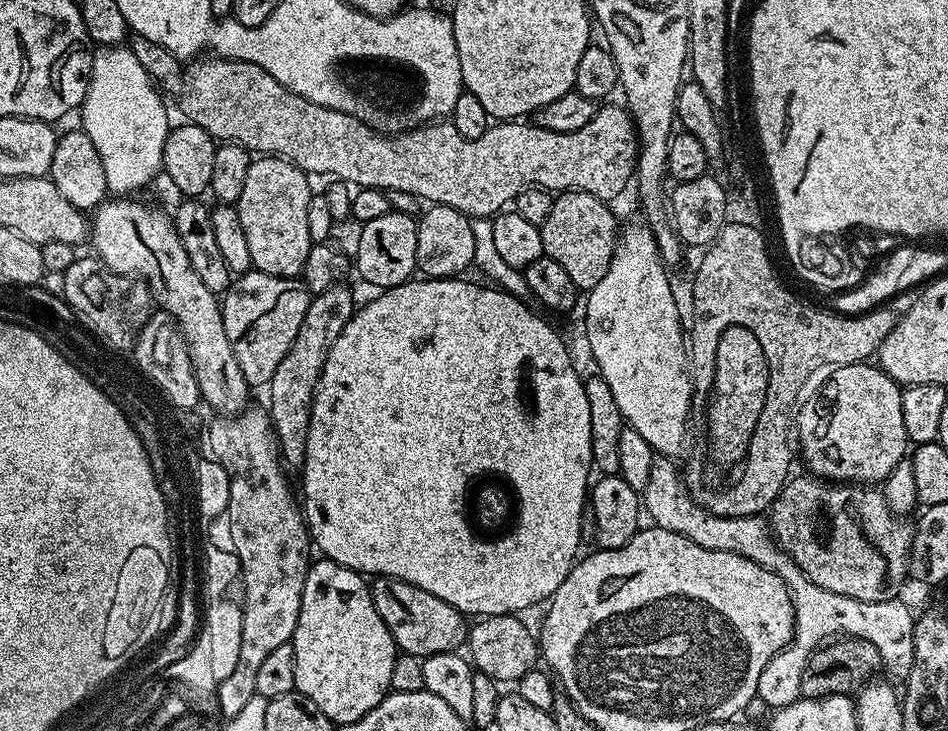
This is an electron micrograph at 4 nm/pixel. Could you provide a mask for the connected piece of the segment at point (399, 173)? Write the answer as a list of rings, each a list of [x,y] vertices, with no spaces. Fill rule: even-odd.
[[[197,59],[189,72],[187,69],[182,84],[184,93],[180,96],[180,108],[191,123],[202,126],[202,130],[209,132],[217,142],[240,144],[252,154],[280,156],[298,165],[304,172],[332,176],[328,178],[335,178],[357,189],[408,192],[421,201],[429,200],[429,205],[445,204],[469,218],[492,218],[507,209],[524,188],[547,188],[553,194],[585,192],[602,201],[612,202],[634,180],[638,155],[636,124],[631,112],[624,106],[597,107],[594,118],[590,118],[582,130],[573,132],[551,132],[538,127],[535,122],[496,122],[486,130],[486,134],[482,134],[482,138],[471,140],[462,138],[451,122],[433,122],[422,124],[419,128],[409,128],[406,132],[385,134],[374,131],[369,124],[350,114],[342,114],[342,110],[312,104],[306,98],[286,90],[286,86],[270,78],[262,66],[241,60],[204,59]]]

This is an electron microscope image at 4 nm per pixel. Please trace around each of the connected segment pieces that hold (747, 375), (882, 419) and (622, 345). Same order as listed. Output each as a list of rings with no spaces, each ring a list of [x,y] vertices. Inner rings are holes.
[[[731,327],[726,329],[720,335],[720,341],[716,347],[716,369],[714,370],[714,382],[712,383],[712,392],[714,395],[708,401],[708,410],[706,416],[706,436],[710,441],[710,456],[717,460],[720,464],[736,464],[739,465],[743,461],[744,457],[748,454],[748,447],[750,446],[750,438],[756,433],[756,427],[758,426],[758,417],[762,414],[762,406],[766,403],[766,390],[768,389],[768,363],[766,362],[766,354],[762,354],[762,345],[758,343],[758,338],[754,338],[754,334],[750,334],[750,330],[745,328]],[[732,416],[744,416],[740,420],[741,428],[735,428],[736,420]]]
[[[872,362],[842,364],[828,374],[828,381],[799,405],[800,413],[798,408],[794,416],[805,469],[829,482],[879,485],[910,452],[901,385]]]
[[[639,223],[632,224],[625,232],[623,229],[619,233],[616,241],[616,253],[612,256],[612,261],[606,270],[606,274],[602,274],[598,286],[594,286],[587,293],[588,305],[584,308],[584,328],[588,331],[588,348],[592,351],[593,358],[596,359],[595,371],[606,382],[606,386],[610,386],[610,391],[614,393],[614,402],[618,402],[618,410],[624,416],[625,425],[638,430],[638,434],[642,434],[642,438],[646,438],[646,442],[650,442],[653,452],[661,456],[676,458],[681,455],[684,447],[684,435],[688,429],[688,412],[692,409],[692,383],[688,373],[686,328],[685,325],[680,325],[680,308],[676,305],[676,296],[672,293],[672,284],[668,281],[668,272],[664,269],[663,258],[660,257],[663,256],[662,250],[658,246],[658,242],[647,223]]]

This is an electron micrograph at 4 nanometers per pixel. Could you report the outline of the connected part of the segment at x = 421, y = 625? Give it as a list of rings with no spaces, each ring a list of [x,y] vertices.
[[[393,576],[375,577],[370,587],[374,606],[382,614],[382,622],[386,622],[400,652],[423,658],[465,647],[469,621],[463,612],[442,602],[442,598],[434,598],[434,594],[426,594],[426,590]]]

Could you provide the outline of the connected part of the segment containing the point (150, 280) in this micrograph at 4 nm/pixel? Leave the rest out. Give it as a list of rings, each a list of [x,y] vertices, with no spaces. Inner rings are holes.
[[[108,198],[99,208],[95,209],[90,220],[90,244],[96,247],[95,255],[103,264],[122,274],[123,276],[138,276],[148,285],[152,299],[163,311],[172,315],[180,331],[184,334],[184,340],[188,343],[188,353],[192,356],[194,374],[198,378],[198,390],[200,399],[206,405],[224,418],[235,418],[249,407],[248,392],[250,386],[242,369],[238,367],[238,358],[234,358],[234,350],[230,350],[230,338],[226,338],[226,326],[222,322],[220,313],[221,301],[217,293],[206,290],[202,278],[194,274],[194,266],[190,266],[190,258],[182,246],[182,238],[178,238],[173,217],[156,208],[147,208],[140,198]]]

